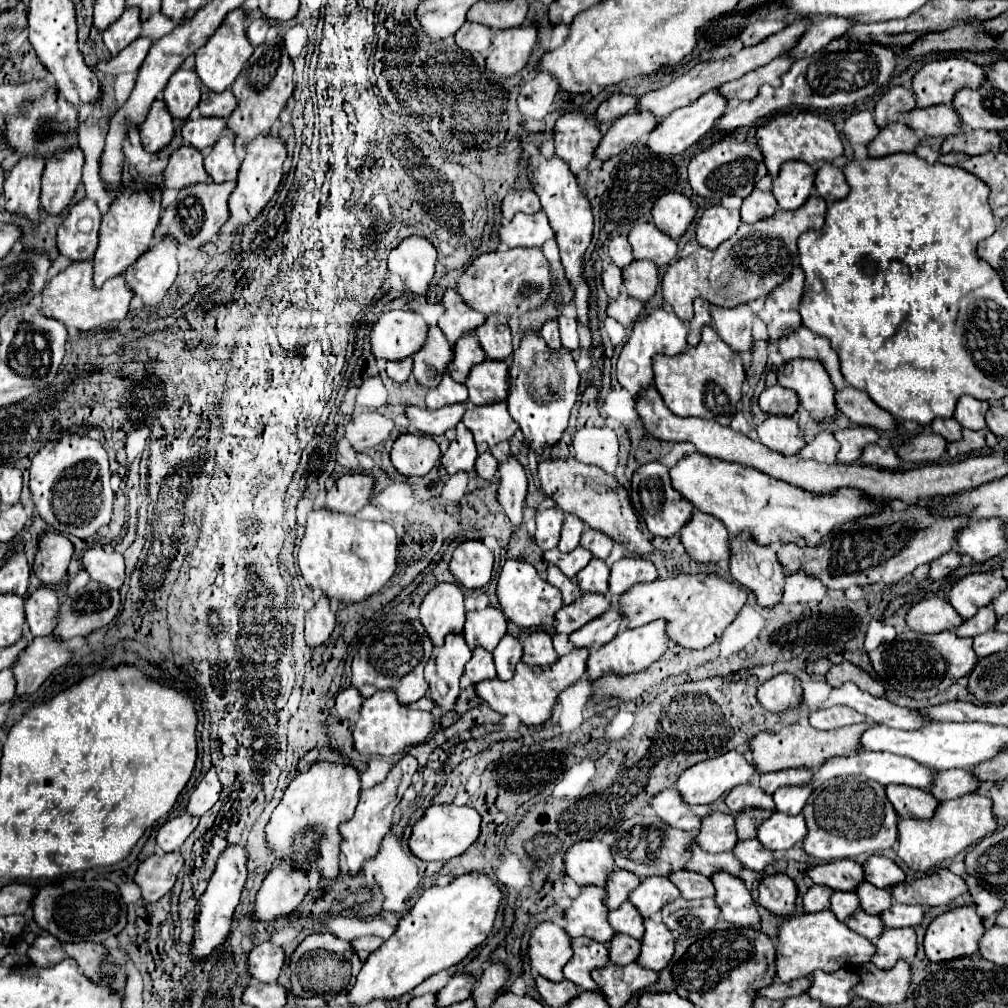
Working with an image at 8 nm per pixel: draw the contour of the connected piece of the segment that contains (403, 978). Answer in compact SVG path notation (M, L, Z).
M480 872L458 876L442 888L428 888L414 908L402 916L396 932L368 956L348 998L356 1004L366 1004L374 998L400 998L428 976L458 964L490 934L498 902L498 886Z

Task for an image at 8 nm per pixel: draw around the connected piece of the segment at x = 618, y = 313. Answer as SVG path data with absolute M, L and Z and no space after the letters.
M624 290L620 292L620 296L616 300L610 300L610 304L606 306L606 314L610 318L618 320L626 328L630 328L638 320L642 310L644 310L644 302L640 302L636 298L630 298Z

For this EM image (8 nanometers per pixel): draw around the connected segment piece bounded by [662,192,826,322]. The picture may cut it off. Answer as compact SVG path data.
M814 192L800 210L782 212L778 210L772 218L740 224L738 232L724 242L718 250L698 248L694 254L676 260L668 266L662 278L662 294L668 304L672 304L676 316L684 322L692 320L692 300L704 298L710 304L732 308L736 304L764 298L774 286L788 278L792 268L798 264L796 240L802 232L816 228L820 230L826 216L826 202Z

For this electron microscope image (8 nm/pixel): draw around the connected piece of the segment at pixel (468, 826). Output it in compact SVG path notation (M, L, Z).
M432 804L426 808L424 816L414 824L412 836L408 840L410 852L424 860L424 862L436 862L436 860L452 860L460 854L464 854L470 844L478 838L480 834L480 814L470 808L470 806L454 806L454 804Z

